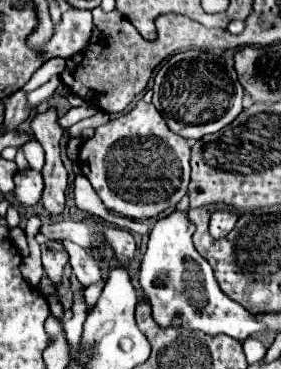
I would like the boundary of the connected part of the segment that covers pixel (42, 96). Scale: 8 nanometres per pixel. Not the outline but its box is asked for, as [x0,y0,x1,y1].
[27,76,59,110]

